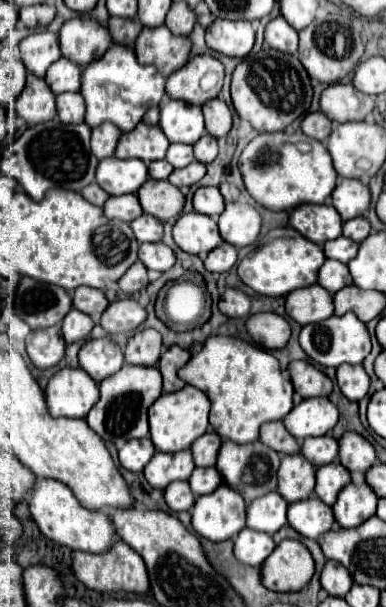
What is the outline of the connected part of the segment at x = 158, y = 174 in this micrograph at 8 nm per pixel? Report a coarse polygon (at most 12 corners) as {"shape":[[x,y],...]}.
{"shape":[[167,160],[149,164],[149,176],[165,180],[173,172]]}

